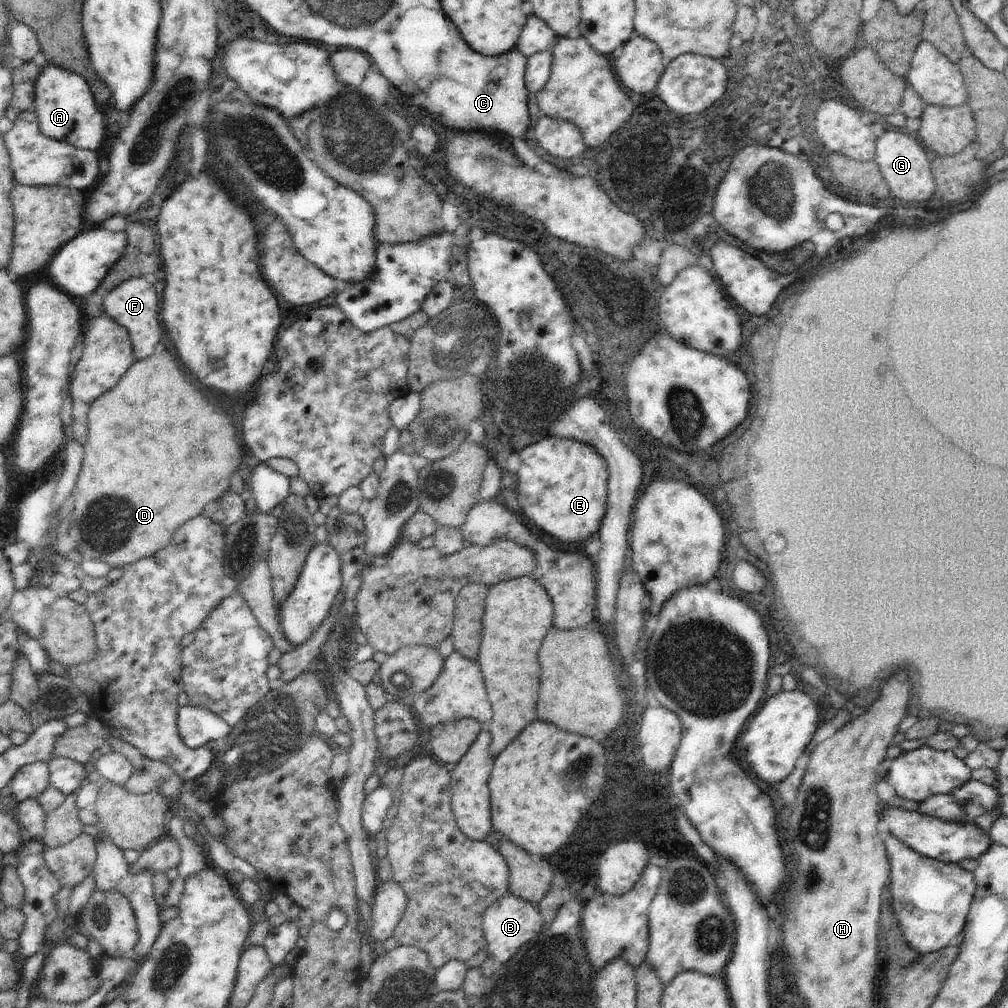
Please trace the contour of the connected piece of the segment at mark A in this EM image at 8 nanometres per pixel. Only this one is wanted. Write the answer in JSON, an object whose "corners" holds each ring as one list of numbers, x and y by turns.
{"corners":[[48,63,36,82,33,109,38,117,40,132,48,138,66,142,90,152,94,152,104,140,106,126,104,126,102,110,96,107,96,101,88,83,75,72,49,66]]}

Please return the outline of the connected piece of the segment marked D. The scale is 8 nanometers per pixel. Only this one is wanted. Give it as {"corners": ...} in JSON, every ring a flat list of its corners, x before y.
{"corners":[[164,350,158,356,154,354,154,356,135,361,112,390,94,400,87,417,89,422,88,442,86,442,86,446,83,446,83,467,80,469,75,484,76,504,80,500,80,506,84,506,84,512,74,512,74,520,70,520,70,517,68,517,64,530,74,537,76,541,75,550,79,551,84,558,102,560,112,567,123,568,127,564,140,560,140,558,154,556,159,550,166,548,178,528,186,524,191,518,202,515,202,510,204,510,206,504,224,496,224,493,230,488,230,476,236,474,236,468,240,466,240,460,242,460,242,448,236,440,236,428,230,422,232,418,226,412,222,412,222,408,218,404,212,404,212,400,208,400,202,390,198,390,194,384,188,382,186,374,180,370,180,366,176,364,174,356,168,350]]}

